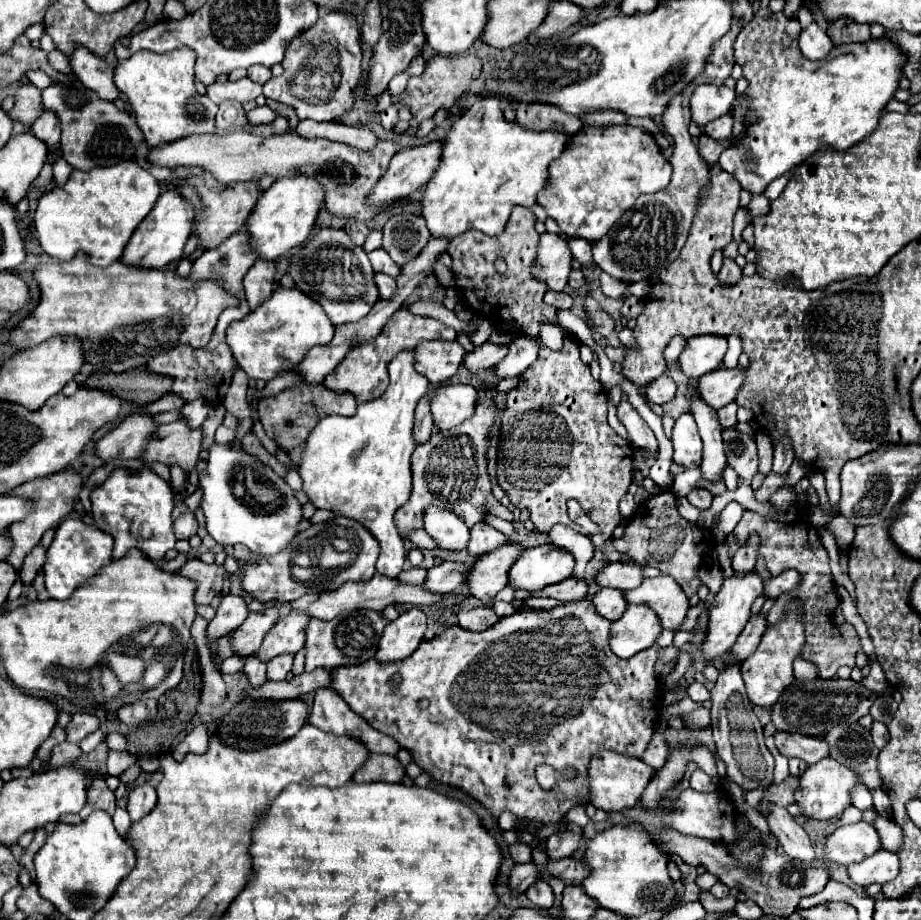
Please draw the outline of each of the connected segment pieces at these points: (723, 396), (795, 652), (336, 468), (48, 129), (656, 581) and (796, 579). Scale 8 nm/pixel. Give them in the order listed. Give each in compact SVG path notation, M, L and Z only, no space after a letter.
M724 366L716 368L714 372L708 372L698 380L698 392L712 408L718 410L738 396L744 384L744 376L746 376L746 370L740 366L732 370Z
M790 608L790 614L782 622L770 626L762 636L758 650L742 662L742 678L752 704L756 706L776 704L776 700L780 698L780 692L784 692L784 688L788 688L788 684L796 680L792 662L800 658L802 646L804 646L804 630L802 630L802 624L796 618L792 618L792 608Z
M414 350L400 352L390 362L390 384L386 392L376 400L366 400L364 404L358 404L354 416L340 416L330 414L328 418L322 418L312 434L306 440L306 450L302 452L300 460L300 476L304 482L304 492L308 494L310 502L314 502L316 508L334 510L340 516L352 518L360 524L364 524L380 542L380 558L378 558L378 572L384 576L398 578L398 574L404 570L406 562L406 550L404 542L394 526L394 512L408 502L408 496L412 492L412 452L416 450L414 440L414 408L418 400L428 392L430 382L420 376L414 368Z
M44 110L38 120L30 128L40 140L48 144L50 150L54 150L60 144L60 120L52 110Z
M656 576L644 580L638 588L626 592L630 604L650 604L666 630L678 632L690 610L690 602L672 576Z
M786 570L780 576L776 576L776 578L772 578L770 582L764 584L764 594L774 598L774 592L778 592L778 590L780 592L790 592L790 590L794 590L798 586L800 586L800 572Z

